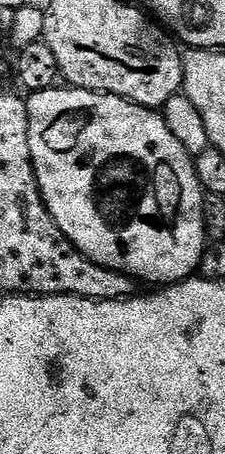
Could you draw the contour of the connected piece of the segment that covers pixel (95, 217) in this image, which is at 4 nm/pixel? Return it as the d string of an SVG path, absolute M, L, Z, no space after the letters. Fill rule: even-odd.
M58 85L43 93L32 93L28 96L27 102L31 161L37 174L37 184L55 225L59 225L59 229L69 238L71 245L75 245L79 253L95 261L95 265L121 271L142 284L168 285L181 283L190 278L198 270L207 248L207 236L203 225L203 205L206 194L199 185L199 177L193 168L193 159L189 151L183 149L183 145L179 145L178 139L172 135L171 129L167 129L164 114L158 113L154 108L127 101L118 95L104 95L101 91L88 91L82 87L68 85Z

